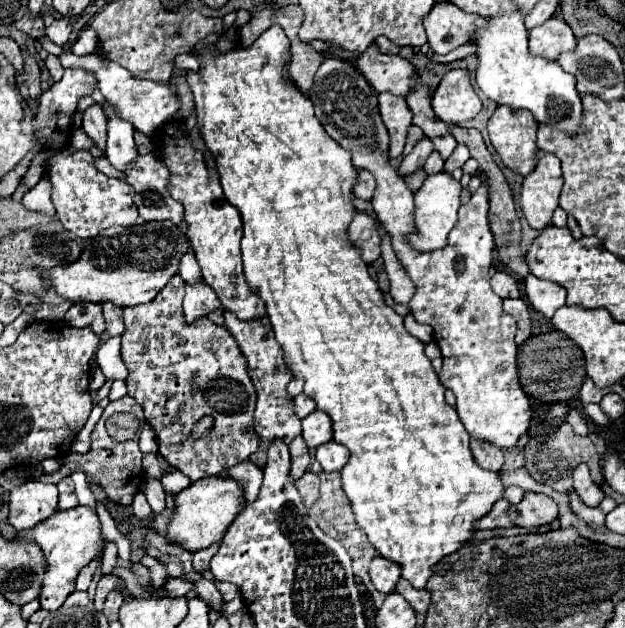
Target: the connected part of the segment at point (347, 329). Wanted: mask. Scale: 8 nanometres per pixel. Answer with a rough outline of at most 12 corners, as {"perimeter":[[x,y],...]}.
{"perimeter":[[279,26],[187,72],[245,278],[423,590],[503,498]]}

